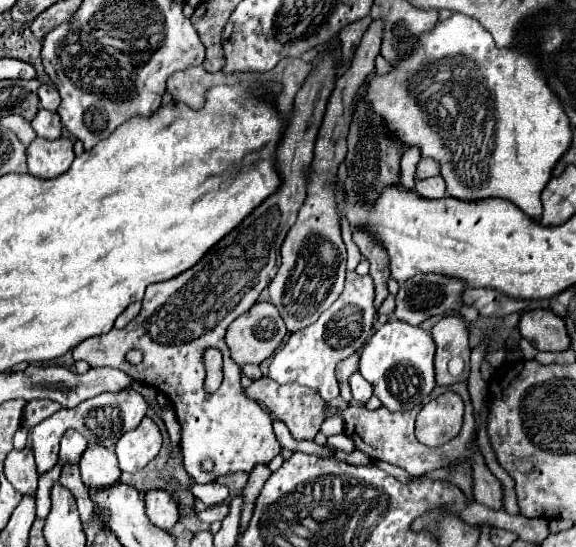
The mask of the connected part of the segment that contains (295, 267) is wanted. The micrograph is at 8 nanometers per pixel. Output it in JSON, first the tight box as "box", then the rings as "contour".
{"box":[268,21,384,333],"contour":[[[384,21],[370,23],[368,31],[364,33],[354,53],[354,59],[348,71],[336,81],[334,93],[328,101],[328,109],[316,139],[314,161],[312,161],[310,179],[308,179],[308,197],[300,207],[296,223],[292,225],[292,229],[288,231],[282,243],[282,265],[276,277],[268,285],[270,299],[280,311],[290,333],[294,333],[300,327],[312,325],[340,297],[344,289],[346,247],[340,237],[340,217],[336,209],[336,191],[332,185],[336,183],[338,167],[346,157],[346,137],[348,137],[348,127],[352,119],[350,105],[358,87],[374,71],[374,59],[380,53],[380,43],[382,43],[382,29],[384,29]]]}

